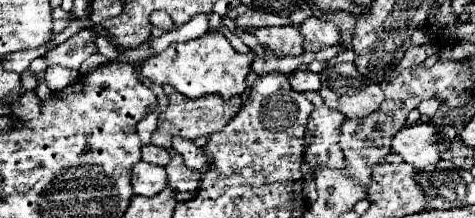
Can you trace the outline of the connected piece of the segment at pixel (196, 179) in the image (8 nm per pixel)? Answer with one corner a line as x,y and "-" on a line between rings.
180,154
172,156
172,160
166,166
166,172
168,172
168,186
176,188
178,192
184,192
184,194
176,196
178,202
192,200
194,192
200,190
200,172
190,170
184,164
184,158

